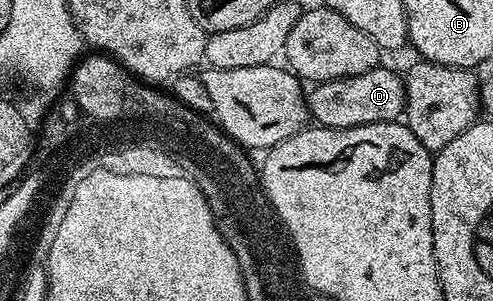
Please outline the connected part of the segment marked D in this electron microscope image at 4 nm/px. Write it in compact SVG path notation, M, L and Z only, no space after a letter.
M379 66L352 78L329 80L319 84L308 96L308 110L321 127L355 128L357 125L393 123L405 111L406 87L403 77Z

